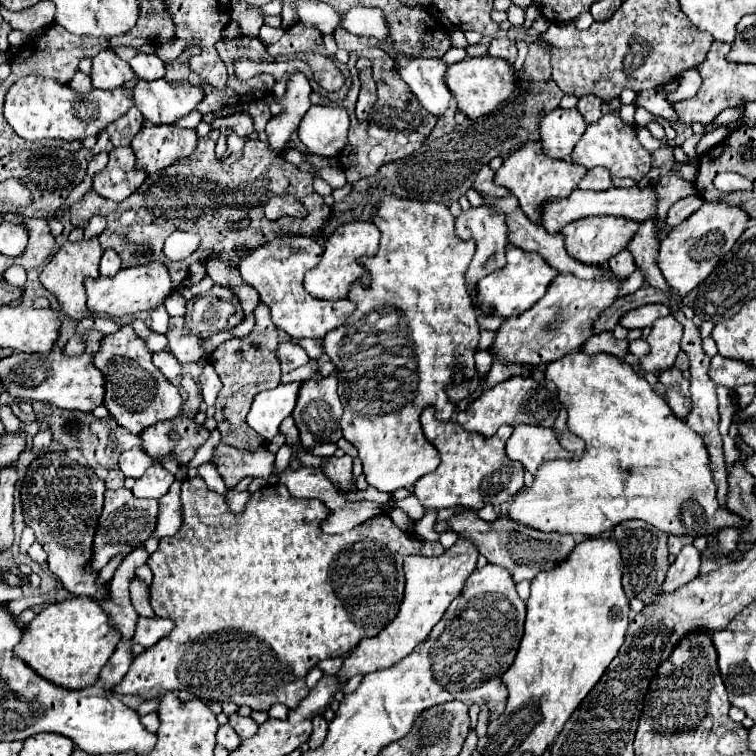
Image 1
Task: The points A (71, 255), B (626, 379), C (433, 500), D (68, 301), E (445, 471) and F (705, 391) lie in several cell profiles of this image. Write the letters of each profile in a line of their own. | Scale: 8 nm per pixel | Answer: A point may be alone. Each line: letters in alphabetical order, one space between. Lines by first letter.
A D
B
C E
F

